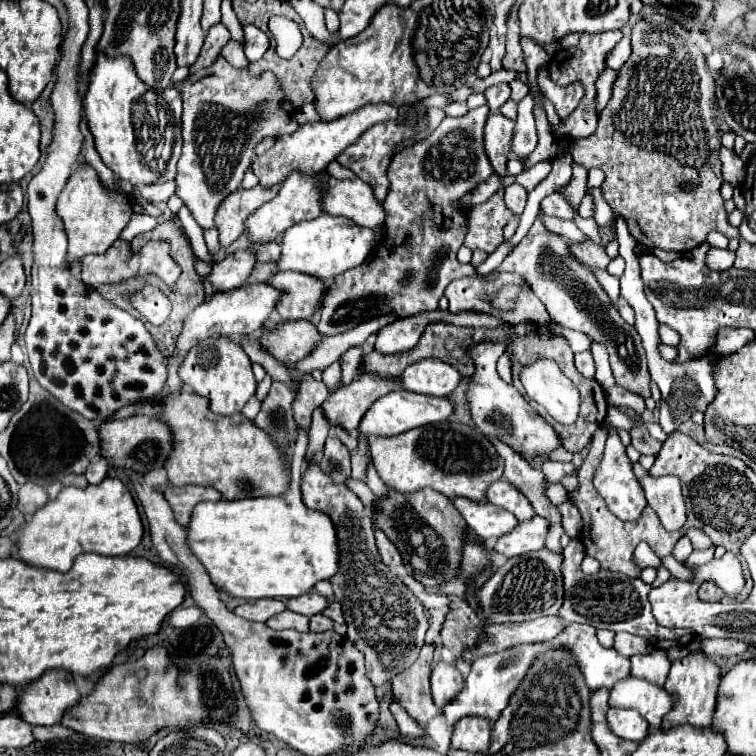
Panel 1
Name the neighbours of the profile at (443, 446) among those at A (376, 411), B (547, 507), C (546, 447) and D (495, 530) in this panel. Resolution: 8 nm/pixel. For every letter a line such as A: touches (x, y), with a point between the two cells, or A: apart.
A: touches (409, 429)
B: touches (500, 456)
C: touches (481, 432)
D: touches (468, 499)

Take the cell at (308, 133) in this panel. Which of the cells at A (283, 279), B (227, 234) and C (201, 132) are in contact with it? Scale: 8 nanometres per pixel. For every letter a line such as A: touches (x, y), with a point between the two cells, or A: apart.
A: apart
B: touches (269, 186)
C: touches (287, 133)

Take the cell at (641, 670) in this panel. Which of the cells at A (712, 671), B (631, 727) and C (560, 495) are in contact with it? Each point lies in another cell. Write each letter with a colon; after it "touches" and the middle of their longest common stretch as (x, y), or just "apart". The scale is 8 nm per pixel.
A: touches (667, 674)
B: apart
C: apart

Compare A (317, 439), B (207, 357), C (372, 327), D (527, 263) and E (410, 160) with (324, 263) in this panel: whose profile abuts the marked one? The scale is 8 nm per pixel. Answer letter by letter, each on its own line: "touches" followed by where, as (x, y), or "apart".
A: apart
B: apart
C: apart
D: apart
E: touches (355, 267)

